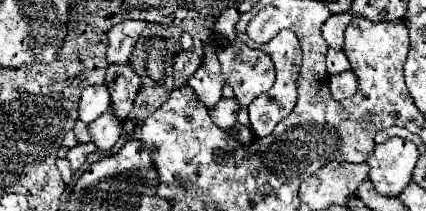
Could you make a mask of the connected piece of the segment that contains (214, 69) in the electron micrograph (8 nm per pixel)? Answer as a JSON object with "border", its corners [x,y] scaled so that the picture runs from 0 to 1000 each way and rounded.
{"border":[[[493,194],[479,232],[479,308],[460,327],[460,346],[441,374],[441,412],[455,422],[465,469],[493,517],[507,498],[507,479],[521,460],[521,412],[526,412],[526,365],[516,346],[516,299],[507,289],[502,232],[493,223]]]}

